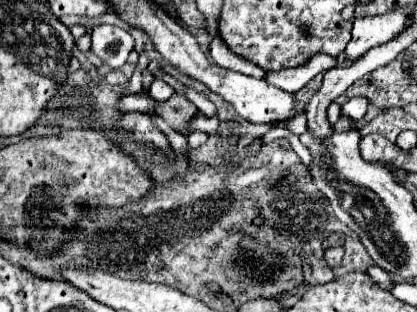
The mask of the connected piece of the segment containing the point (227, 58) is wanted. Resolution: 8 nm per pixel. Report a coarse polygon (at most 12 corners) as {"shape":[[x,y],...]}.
{"shape":[[213,38],[209,54],[215,64],[247,76],[263,78],[265,70],[233,54],[221,38]]}

